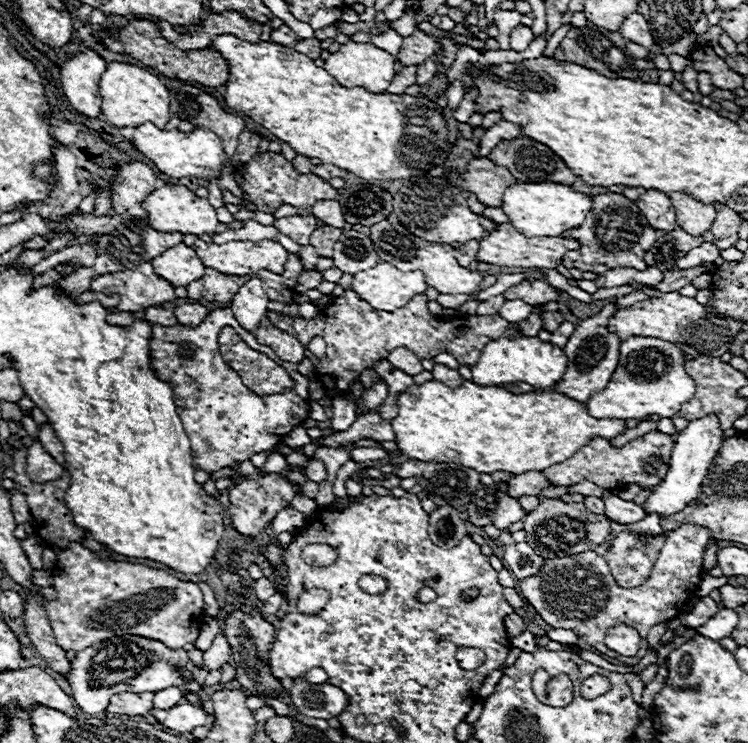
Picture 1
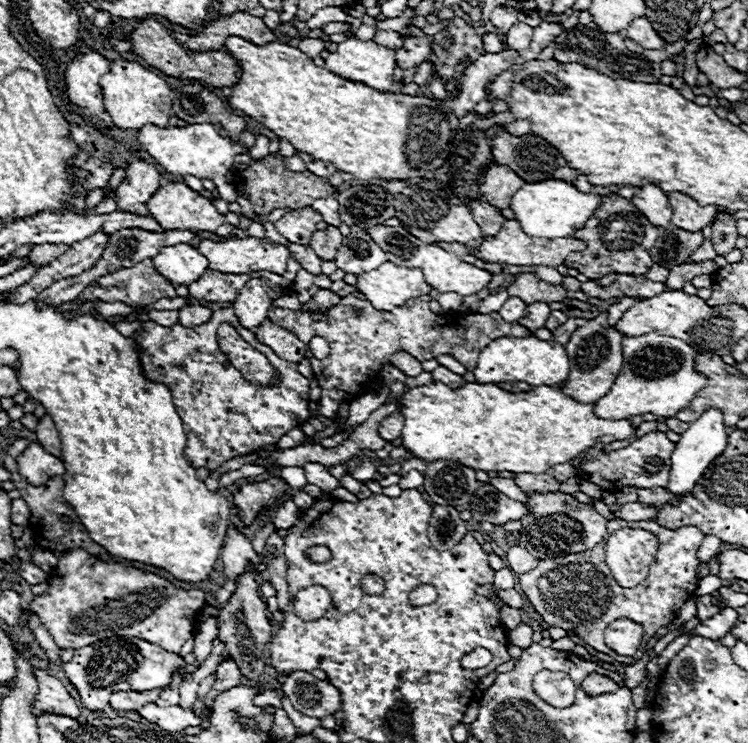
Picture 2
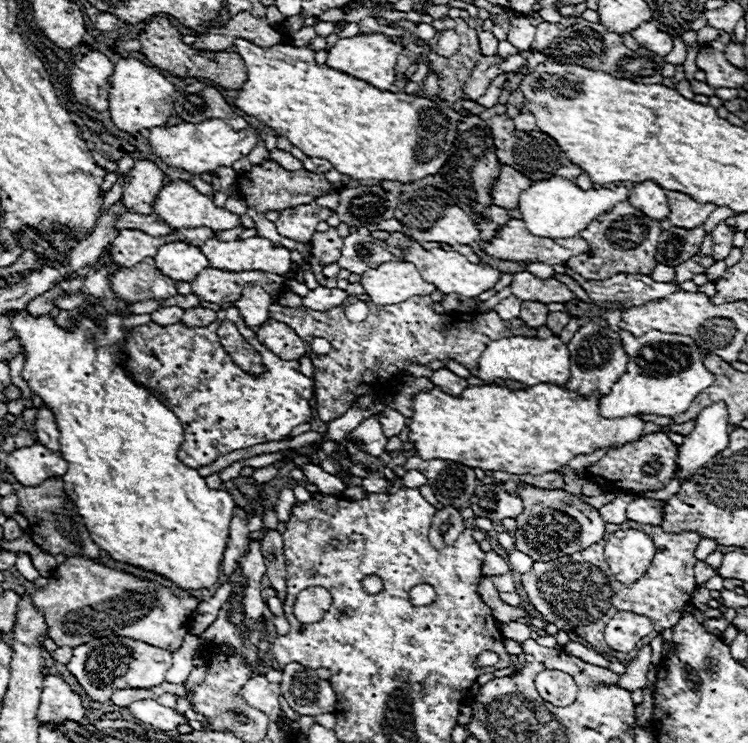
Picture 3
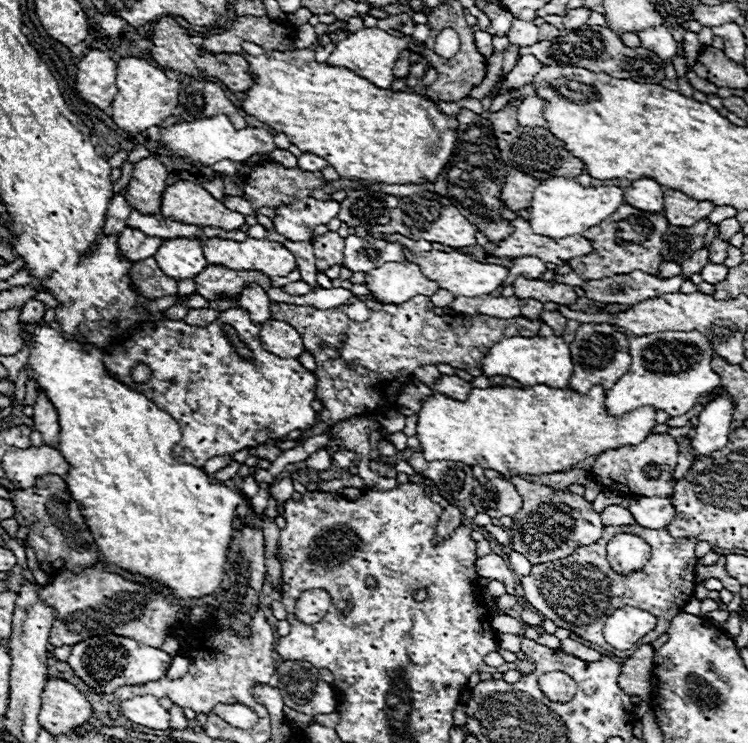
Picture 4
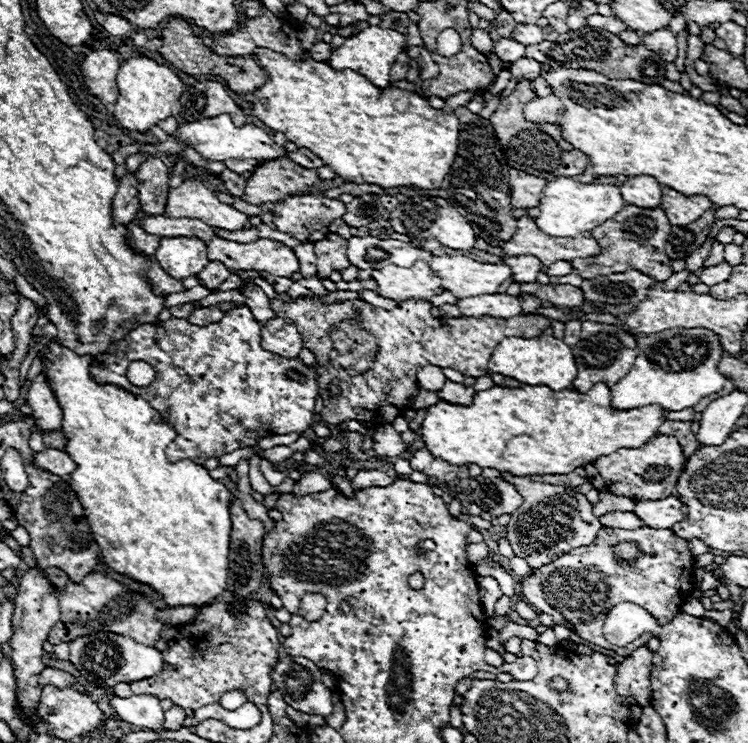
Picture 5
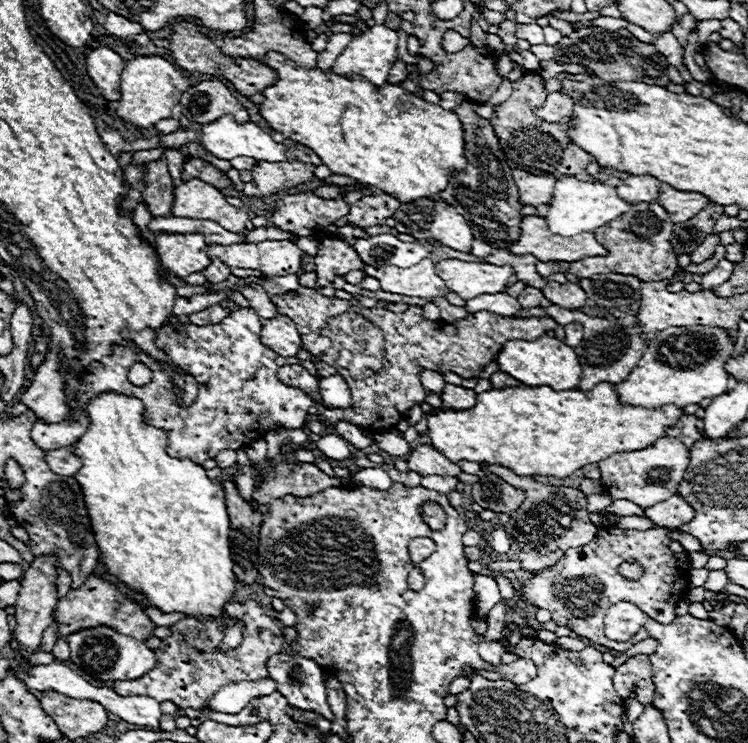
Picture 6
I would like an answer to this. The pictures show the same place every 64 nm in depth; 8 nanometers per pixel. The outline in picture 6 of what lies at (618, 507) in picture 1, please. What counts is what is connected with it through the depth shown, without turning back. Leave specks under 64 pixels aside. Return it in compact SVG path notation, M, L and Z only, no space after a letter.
M674 494L668 500L642 510L644 518L648 518L658 528L678 528L680 524L686 524L690 518L694 518L692 506L680 494Z

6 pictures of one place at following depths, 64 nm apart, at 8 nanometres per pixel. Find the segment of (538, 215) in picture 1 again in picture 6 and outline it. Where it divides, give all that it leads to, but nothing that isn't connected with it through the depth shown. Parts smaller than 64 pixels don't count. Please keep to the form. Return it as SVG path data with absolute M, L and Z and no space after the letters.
M564 176L556 180L552 200L548 202L548 206L550 210L544 216L546 224L554 234L560 234L566 238L582 232L594 232L596 228L604 226L606 222L612 222L614 218L630 210L630 204L618 198L614 186L602 184L602 182L582 182L582 180L576 180L574 176Z

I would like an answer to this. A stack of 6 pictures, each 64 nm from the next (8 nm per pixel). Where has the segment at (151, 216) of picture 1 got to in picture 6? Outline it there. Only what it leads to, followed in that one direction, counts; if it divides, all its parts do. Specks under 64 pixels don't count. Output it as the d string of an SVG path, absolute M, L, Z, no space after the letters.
M198 178L182 182L174 188L174 202L170 212L172 216L212 220L234 232L244 232L246 222L250 220L246 210L230 206L218 188Z

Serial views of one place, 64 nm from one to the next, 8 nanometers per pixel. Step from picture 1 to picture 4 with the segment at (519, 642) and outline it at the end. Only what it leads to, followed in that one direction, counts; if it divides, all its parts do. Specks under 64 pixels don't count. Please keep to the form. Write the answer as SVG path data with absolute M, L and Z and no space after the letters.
M492 616L492 626L498 634L514 634L518 638L526 636L526 624L520 624L510 616Z

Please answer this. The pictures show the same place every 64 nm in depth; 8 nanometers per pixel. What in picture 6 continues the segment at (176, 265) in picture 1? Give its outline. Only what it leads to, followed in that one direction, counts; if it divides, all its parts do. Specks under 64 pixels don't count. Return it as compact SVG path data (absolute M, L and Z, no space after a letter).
M158 234L156 254L164 270L178 278L202 272L208 264L208 244L202 234Z

